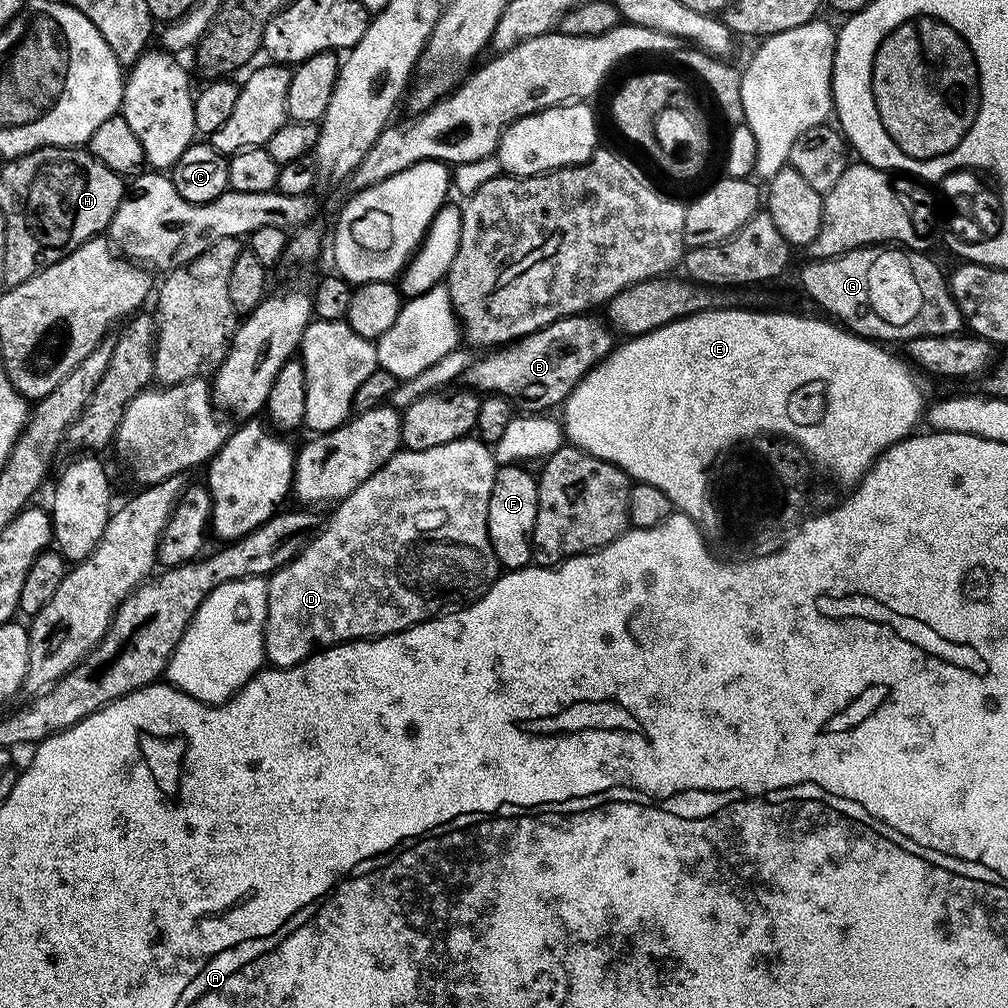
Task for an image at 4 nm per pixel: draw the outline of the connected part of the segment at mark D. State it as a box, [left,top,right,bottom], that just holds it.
[264,438,502,668]

